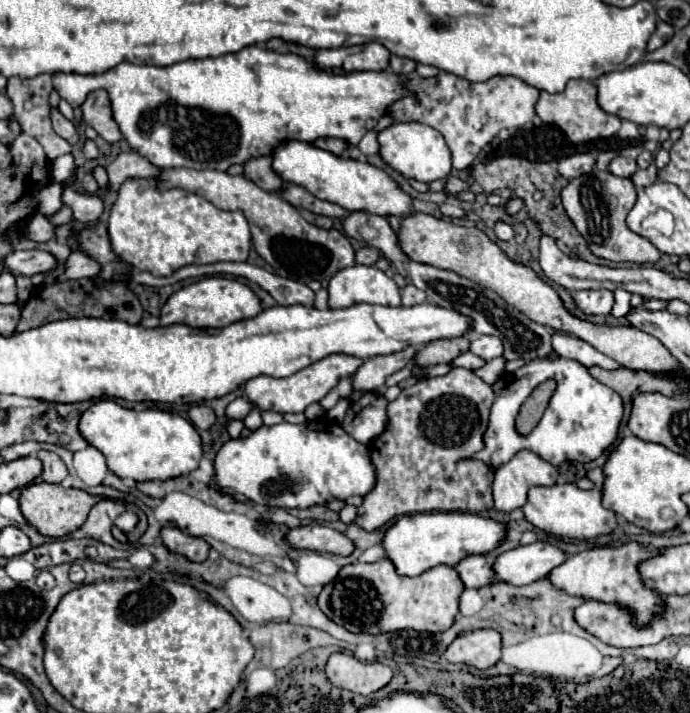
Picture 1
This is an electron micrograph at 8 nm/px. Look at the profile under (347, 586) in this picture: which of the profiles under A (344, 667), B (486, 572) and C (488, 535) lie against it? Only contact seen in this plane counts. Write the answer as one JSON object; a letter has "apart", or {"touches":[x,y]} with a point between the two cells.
{"A":"apart","B":{"touches":[459,577]},"C":{"touches":[418,574]}}

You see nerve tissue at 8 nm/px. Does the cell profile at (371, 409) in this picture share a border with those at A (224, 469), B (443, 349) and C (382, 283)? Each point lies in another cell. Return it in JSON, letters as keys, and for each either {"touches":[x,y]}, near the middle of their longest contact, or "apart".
{"A":{"touches":[352,436]},"B":"apart","C":"apart"}

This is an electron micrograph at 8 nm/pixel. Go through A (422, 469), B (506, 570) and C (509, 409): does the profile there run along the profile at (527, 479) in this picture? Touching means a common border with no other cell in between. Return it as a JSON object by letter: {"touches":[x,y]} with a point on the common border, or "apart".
{"A":{"touches":[492,490]},"B":"apart","C":{"touches":[527,450]}}

